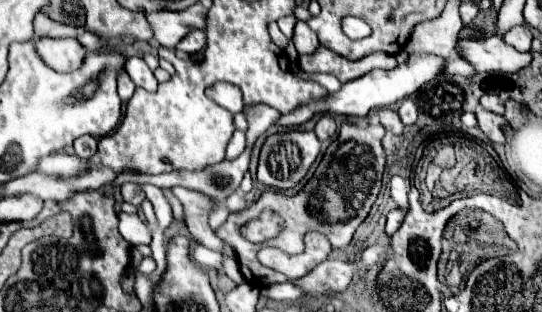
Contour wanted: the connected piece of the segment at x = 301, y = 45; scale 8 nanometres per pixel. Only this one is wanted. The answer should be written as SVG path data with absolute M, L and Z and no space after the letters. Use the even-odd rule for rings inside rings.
M298 20L296 26L294 26L292 42L294 42L298 54L312 54L312 52L320 46L316 34L314 34L314 32L310 30L310 26L308 26L306 22L302 22L302 20Z

